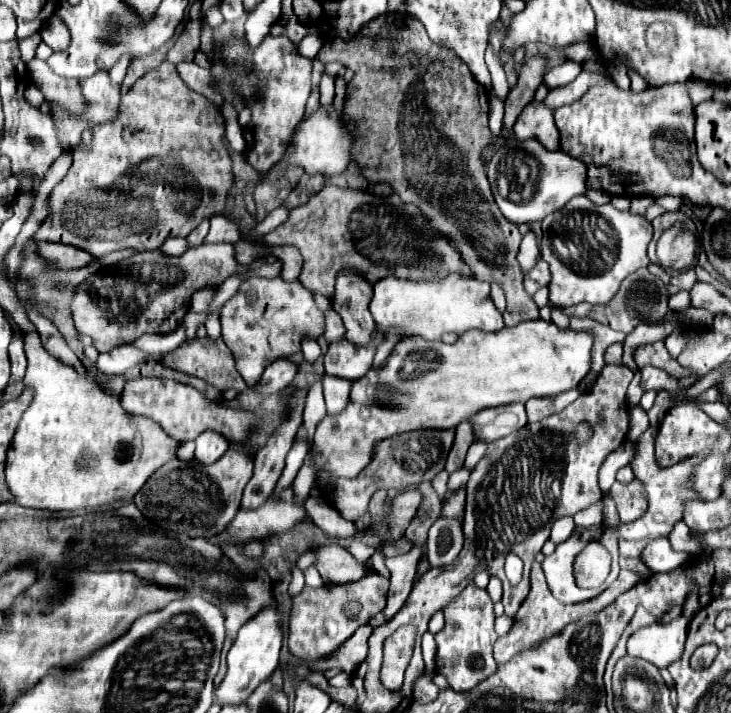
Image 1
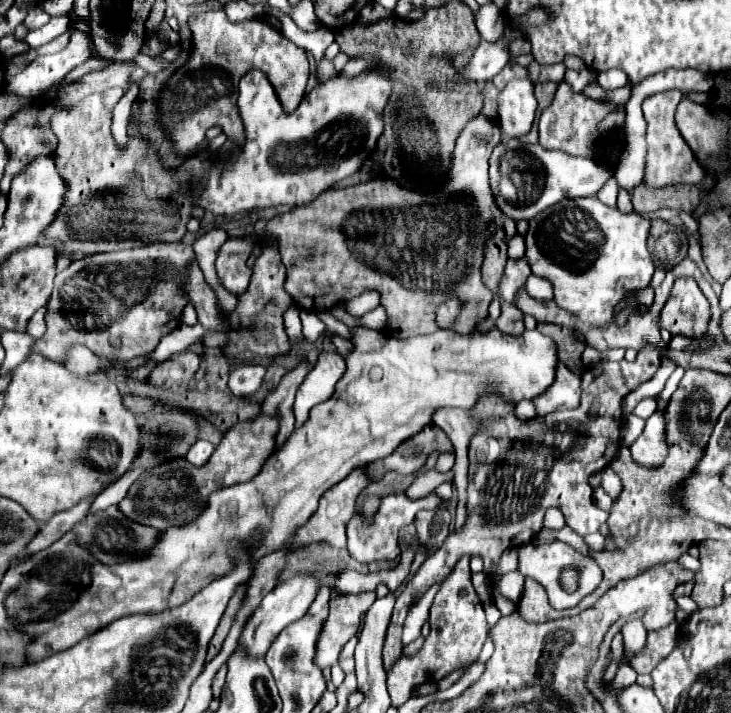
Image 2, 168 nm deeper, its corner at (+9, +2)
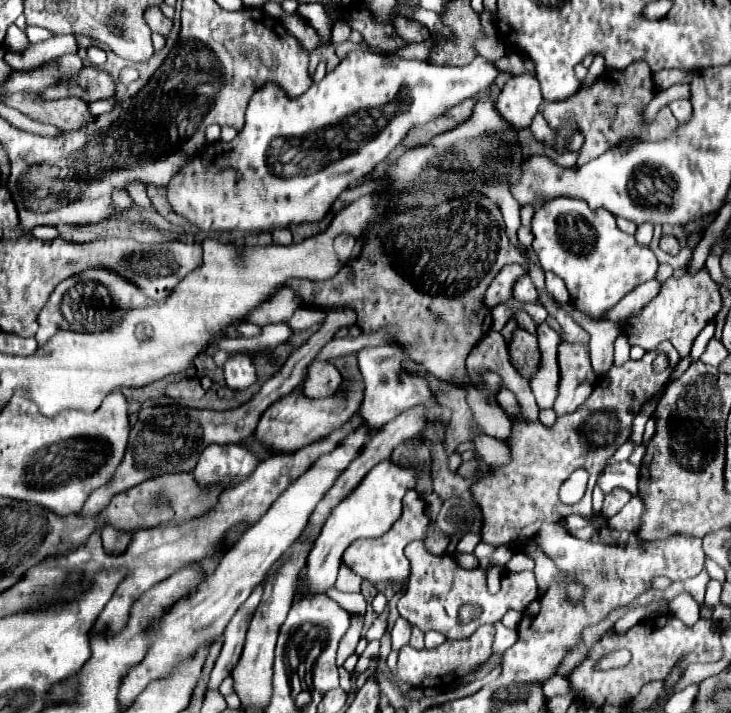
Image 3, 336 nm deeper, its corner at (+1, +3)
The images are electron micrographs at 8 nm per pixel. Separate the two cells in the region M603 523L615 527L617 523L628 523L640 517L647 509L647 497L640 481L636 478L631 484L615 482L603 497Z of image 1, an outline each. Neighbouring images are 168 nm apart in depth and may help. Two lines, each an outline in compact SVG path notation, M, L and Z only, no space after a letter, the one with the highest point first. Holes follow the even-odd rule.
M636 478L631 484L615 482L606 494L617 506L620 521L628 523L640 517L647 509L647 497L640 481Z
M607 495L603 497L603 523L607 523L609 527L615 527L617 523L620 523L619 512L616 509L614 501L612 501Z

